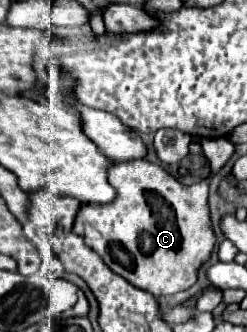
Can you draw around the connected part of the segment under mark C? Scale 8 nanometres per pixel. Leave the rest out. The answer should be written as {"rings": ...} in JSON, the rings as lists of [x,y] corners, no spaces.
{"rings":[[[136,160],[136,162],[116,162],[108,172],[110,184],[116,188],[118,196],[112,204],[82,204],[78,216],[76,208],[78,202],[74,198],[60,198],[56,208],[56,222],[62,228],[72,228],[74,232],[86,240],[94,252],[102,256],[102,260],[108,264],[110,270],[114,270],[118,276],[126,278],[136,288],[142,288],[156,298],[166,294],[176,294],[180,290],[190,288],[198,280],[198,270],[210,260],[212,250],[216,246],[216,234],[210,220],[210,208],[208,208],[208,182],[200,184],[178,184],[174,176],[170,176],[162,166],[152,164],[148,160]]]}

